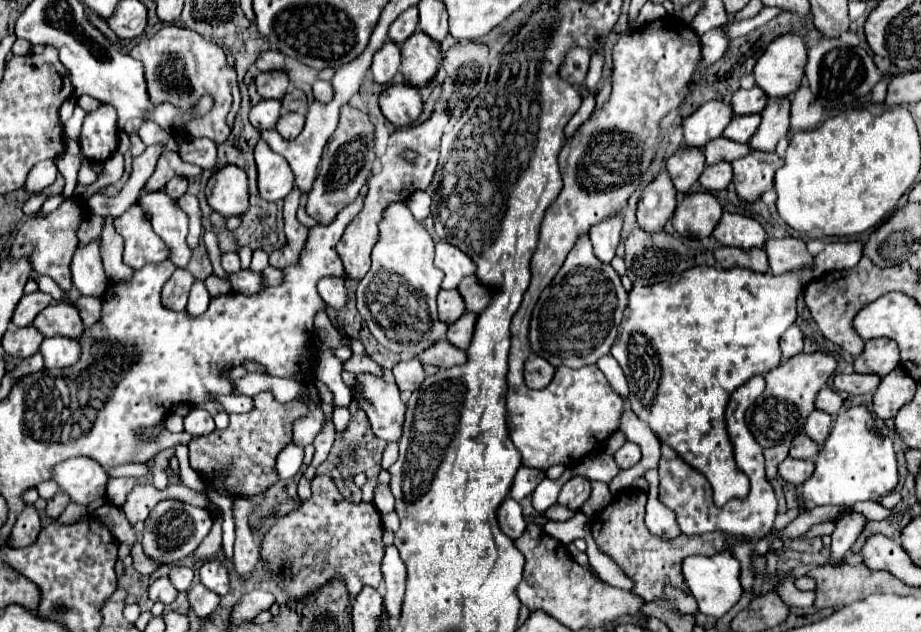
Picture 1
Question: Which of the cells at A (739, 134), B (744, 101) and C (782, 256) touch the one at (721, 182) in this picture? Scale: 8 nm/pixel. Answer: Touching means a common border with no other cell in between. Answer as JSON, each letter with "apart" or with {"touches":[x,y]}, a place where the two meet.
{"A":"apart","B":"apart","C":"apart"}

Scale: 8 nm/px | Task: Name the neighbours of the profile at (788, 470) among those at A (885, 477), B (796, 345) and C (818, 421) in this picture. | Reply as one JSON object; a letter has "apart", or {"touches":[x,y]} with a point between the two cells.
{"A":{"touches":[811,474]},"B":"apart","C":"apart"}

